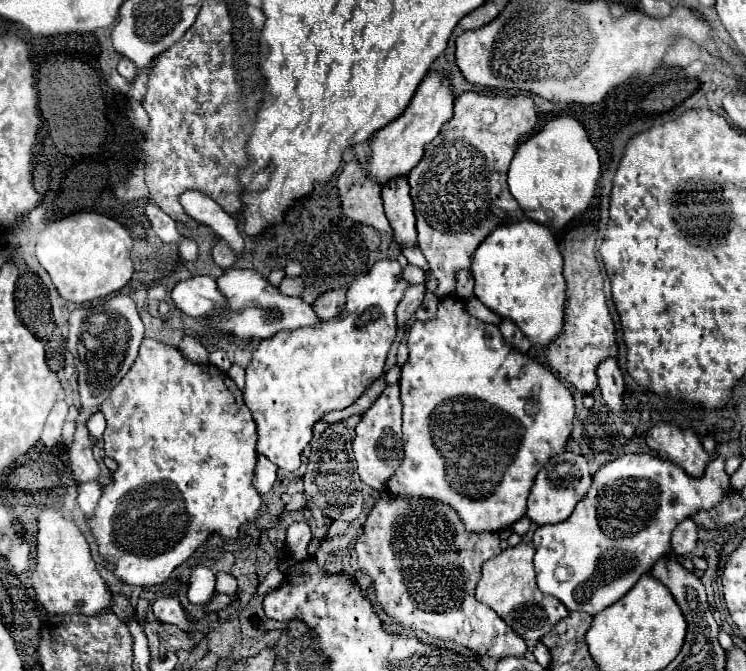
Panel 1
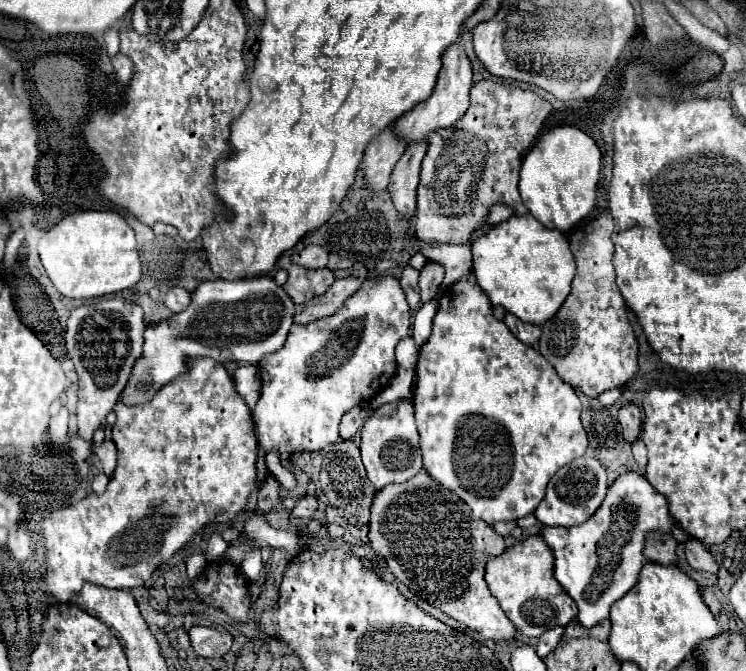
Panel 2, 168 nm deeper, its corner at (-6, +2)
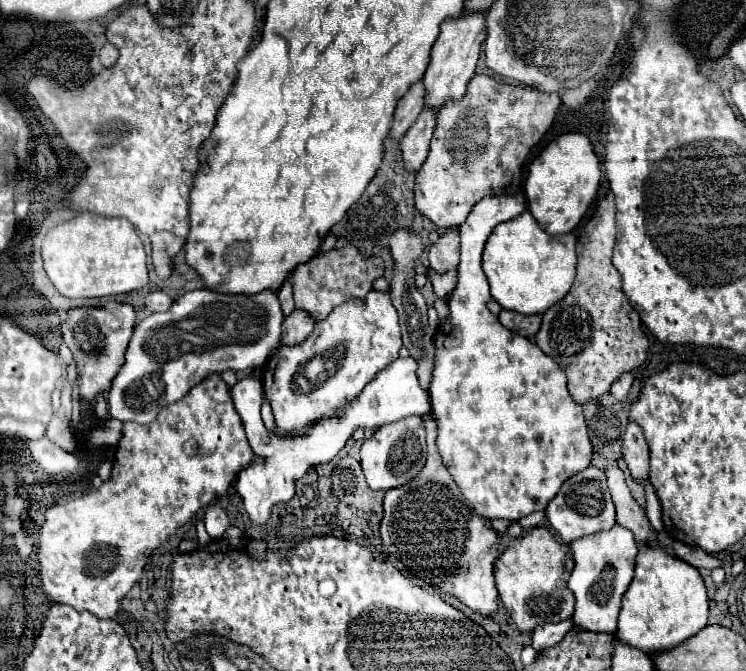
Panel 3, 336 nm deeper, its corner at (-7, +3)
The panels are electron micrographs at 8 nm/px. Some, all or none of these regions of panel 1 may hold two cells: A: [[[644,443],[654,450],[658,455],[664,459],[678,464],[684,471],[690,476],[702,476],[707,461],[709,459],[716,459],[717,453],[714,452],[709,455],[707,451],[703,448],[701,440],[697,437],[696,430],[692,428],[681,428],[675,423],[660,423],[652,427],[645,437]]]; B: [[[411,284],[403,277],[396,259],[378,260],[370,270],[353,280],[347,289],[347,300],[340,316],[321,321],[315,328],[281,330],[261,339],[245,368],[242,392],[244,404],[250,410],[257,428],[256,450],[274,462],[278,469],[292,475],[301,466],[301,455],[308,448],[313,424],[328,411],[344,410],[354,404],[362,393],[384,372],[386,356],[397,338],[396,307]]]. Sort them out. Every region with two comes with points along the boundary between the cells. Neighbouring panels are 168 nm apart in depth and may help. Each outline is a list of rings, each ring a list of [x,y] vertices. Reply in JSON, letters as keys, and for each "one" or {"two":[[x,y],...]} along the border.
{"A":"one","B":"one"}

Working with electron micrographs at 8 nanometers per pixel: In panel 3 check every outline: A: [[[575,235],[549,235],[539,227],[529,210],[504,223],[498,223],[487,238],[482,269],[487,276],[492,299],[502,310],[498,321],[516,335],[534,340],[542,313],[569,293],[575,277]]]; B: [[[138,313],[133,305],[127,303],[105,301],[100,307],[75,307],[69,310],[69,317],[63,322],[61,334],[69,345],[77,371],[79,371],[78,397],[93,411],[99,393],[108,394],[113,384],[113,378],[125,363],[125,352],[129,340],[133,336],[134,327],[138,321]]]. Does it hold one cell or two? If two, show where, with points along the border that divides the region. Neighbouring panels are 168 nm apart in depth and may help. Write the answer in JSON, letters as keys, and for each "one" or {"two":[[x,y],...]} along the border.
{"A":{"two":[[502,309],[507,308],[523,314],[541,314]]},"B":"one"}

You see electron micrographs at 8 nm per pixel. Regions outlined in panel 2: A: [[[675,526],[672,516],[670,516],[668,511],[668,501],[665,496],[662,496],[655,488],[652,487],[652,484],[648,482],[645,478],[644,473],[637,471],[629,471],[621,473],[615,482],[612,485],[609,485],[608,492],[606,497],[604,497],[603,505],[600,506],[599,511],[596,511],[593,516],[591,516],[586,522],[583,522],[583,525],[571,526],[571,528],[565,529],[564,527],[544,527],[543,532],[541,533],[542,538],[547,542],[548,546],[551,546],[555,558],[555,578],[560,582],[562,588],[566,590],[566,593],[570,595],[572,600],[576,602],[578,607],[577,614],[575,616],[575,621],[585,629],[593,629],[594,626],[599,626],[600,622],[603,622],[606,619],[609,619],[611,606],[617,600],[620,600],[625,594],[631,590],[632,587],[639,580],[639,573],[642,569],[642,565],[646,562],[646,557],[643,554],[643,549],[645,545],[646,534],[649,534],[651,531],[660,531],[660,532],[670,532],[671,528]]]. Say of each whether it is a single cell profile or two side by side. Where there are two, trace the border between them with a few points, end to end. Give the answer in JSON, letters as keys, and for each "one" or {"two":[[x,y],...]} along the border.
{"A":"one"}

